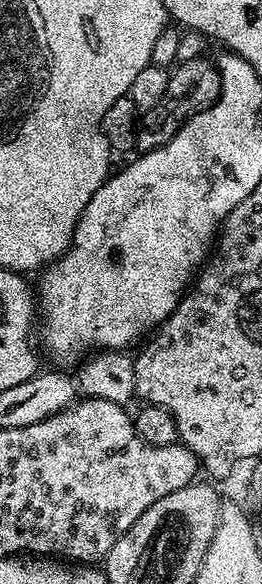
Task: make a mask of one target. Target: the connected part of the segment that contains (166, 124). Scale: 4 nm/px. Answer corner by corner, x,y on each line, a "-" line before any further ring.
184,59
170,71
168,89
162,103
156,105
156,109
141,112
138,132
134,135
134,147
139,152
154,151
160,145
167,143
192,116
199,115
204,109
211,107
220,97
222,72
217,66
211,60
209,63
206,59

